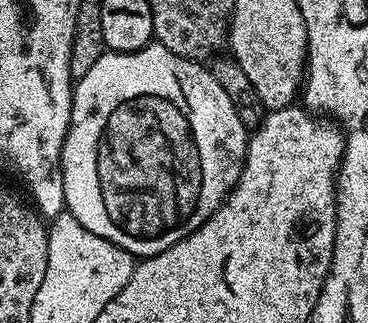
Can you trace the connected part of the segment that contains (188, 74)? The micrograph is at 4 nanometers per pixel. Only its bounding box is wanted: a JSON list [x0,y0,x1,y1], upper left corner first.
[61,43,249,259]

